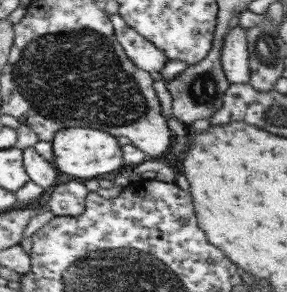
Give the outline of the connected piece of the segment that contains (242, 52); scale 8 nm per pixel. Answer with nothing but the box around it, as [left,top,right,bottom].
[222,26,251,83]

